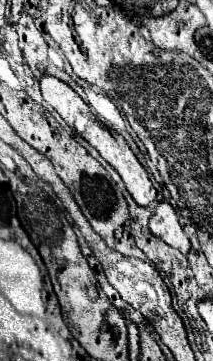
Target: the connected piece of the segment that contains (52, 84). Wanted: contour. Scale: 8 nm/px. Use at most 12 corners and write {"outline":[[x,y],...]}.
{"outline":[[43,75],[43,99],[121,175],[135,203],[155,199],[121,135],[95,119],[67,83]]}

